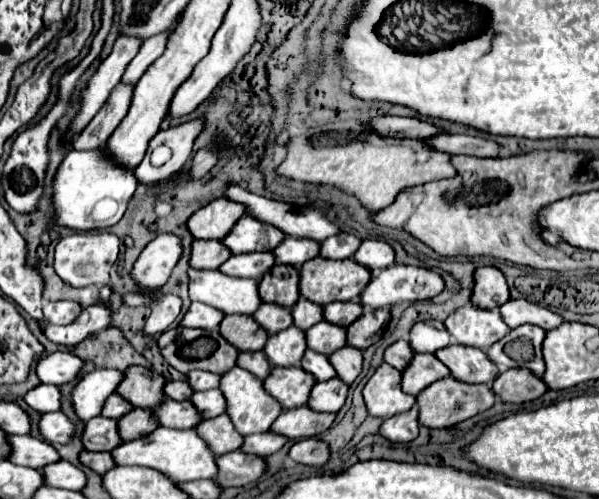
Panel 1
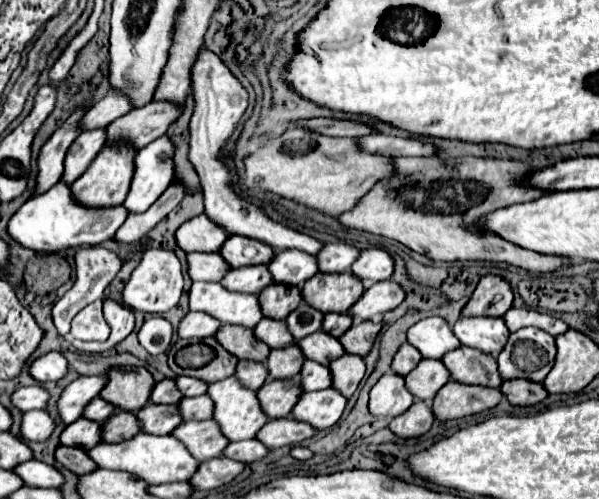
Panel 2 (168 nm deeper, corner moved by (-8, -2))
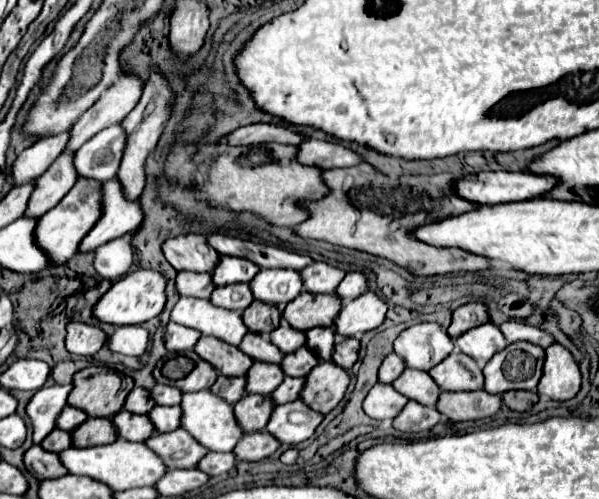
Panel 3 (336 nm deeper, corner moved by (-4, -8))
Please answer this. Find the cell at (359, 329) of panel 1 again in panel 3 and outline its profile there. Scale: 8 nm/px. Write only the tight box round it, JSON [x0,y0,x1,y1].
[333,338,359,370]

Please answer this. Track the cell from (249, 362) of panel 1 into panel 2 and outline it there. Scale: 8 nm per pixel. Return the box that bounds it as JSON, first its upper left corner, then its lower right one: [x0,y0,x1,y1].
[235,360,267,390]

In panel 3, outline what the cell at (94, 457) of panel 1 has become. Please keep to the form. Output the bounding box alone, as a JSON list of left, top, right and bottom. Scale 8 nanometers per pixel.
[25,444,67,480]

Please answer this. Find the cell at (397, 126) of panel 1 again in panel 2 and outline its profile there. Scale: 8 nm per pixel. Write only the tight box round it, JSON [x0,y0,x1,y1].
[297,118,371,136]

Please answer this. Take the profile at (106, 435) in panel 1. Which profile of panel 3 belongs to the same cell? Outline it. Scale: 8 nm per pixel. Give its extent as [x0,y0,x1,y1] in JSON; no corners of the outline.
[41,428,73,452]

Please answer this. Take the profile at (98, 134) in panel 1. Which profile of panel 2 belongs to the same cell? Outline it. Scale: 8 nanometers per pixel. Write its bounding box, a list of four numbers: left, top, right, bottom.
[61,128,105,184]

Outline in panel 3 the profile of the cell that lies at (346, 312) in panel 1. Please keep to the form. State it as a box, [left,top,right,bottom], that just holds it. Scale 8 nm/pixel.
[307,328,335,360]

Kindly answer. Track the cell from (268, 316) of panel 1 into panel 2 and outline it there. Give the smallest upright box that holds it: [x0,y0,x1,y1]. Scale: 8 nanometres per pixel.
[253,318,295,348]

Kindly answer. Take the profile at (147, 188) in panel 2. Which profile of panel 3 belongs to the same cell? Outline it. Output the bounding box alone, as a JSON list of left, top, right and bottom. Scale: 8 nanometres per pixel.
[81,178,143,252]

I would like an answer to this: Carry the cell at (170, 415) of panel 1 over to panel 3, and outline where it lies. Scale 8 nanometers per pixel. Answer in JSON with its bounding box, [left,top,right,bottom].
[113,410,155,442]

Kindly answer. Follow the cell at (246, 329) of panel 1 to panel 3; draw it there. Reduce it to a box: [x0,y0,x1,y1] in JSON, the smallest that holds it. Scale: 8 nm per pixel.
[195,336,255,376]

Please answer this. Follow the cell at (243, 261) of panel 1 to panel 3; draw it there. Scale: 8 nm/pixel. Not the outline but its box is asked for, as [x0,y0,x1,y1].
[211,284,253,310]

